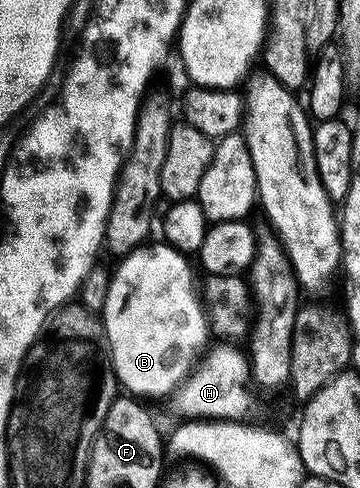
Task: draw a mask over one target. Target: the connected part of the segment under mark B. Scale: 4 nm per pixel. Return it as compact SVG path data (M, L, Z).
M158 241L155 247L150 246L136 248L119 262L122 264L118 268L113 268L106 304L100 312L102 323L106 326L106 343L110 347L114 372L118 375L119 384L125 390L127 387L130 390L127 392L134 397L173 392L199 358L208 336L208 320L196 294L196 279L194 283L194 275L186 264L187 256L162 241Z

